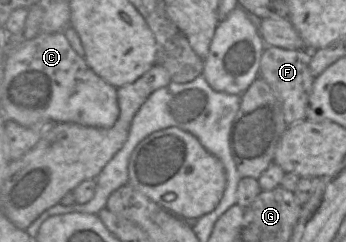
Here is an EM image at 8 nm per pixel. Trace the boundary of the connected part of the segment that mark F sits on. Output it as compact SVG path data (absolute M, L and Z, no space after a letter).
M265 45L261 56L259 76L272 88L282 103L285 122L288 125L307 120L306 108L312 92L314 77L310 71L312 51L307 49L291 50Z

